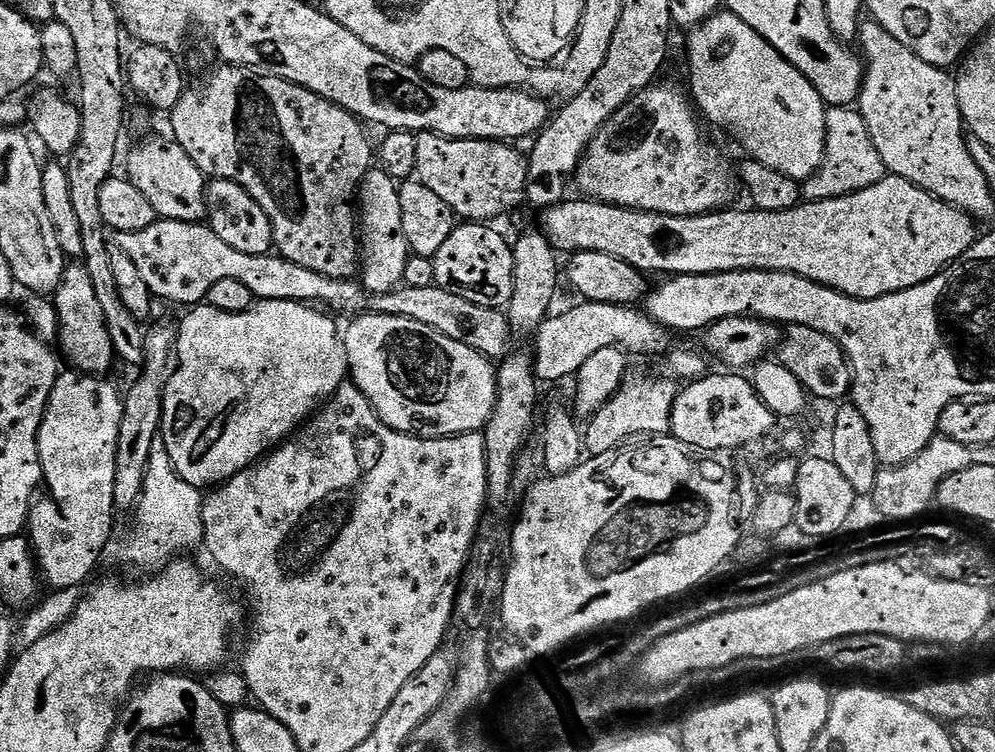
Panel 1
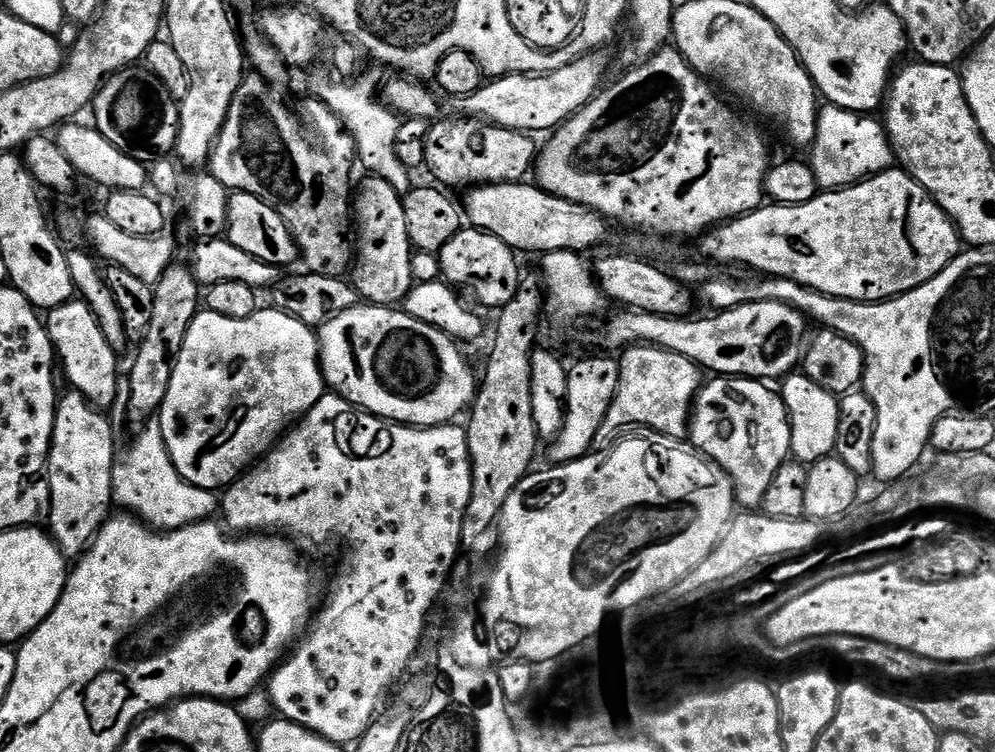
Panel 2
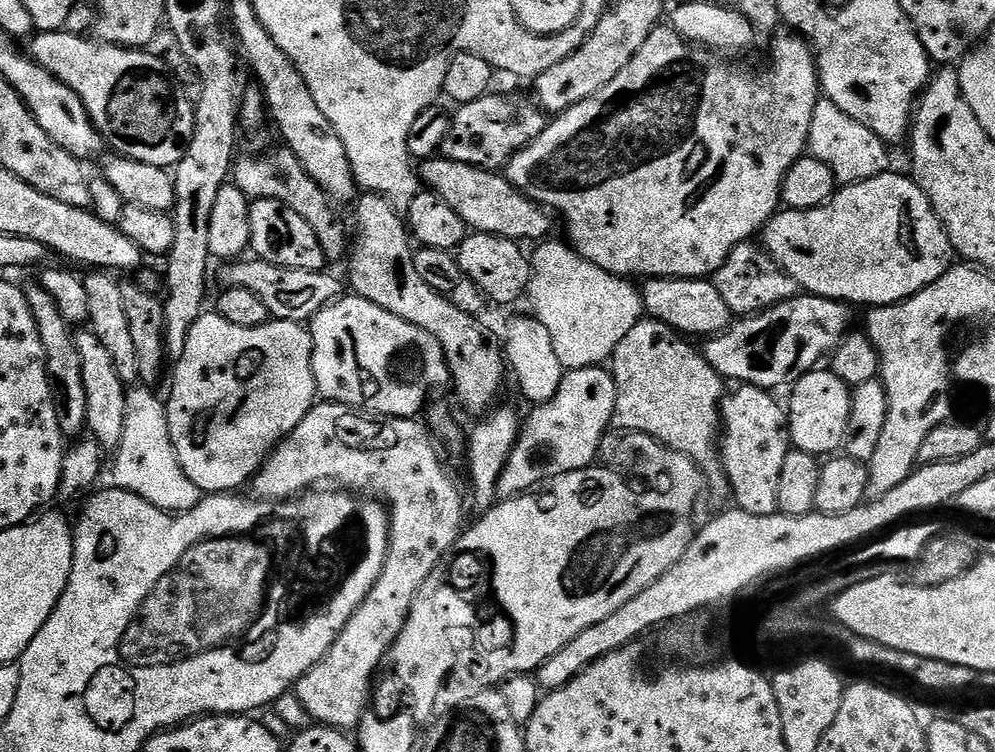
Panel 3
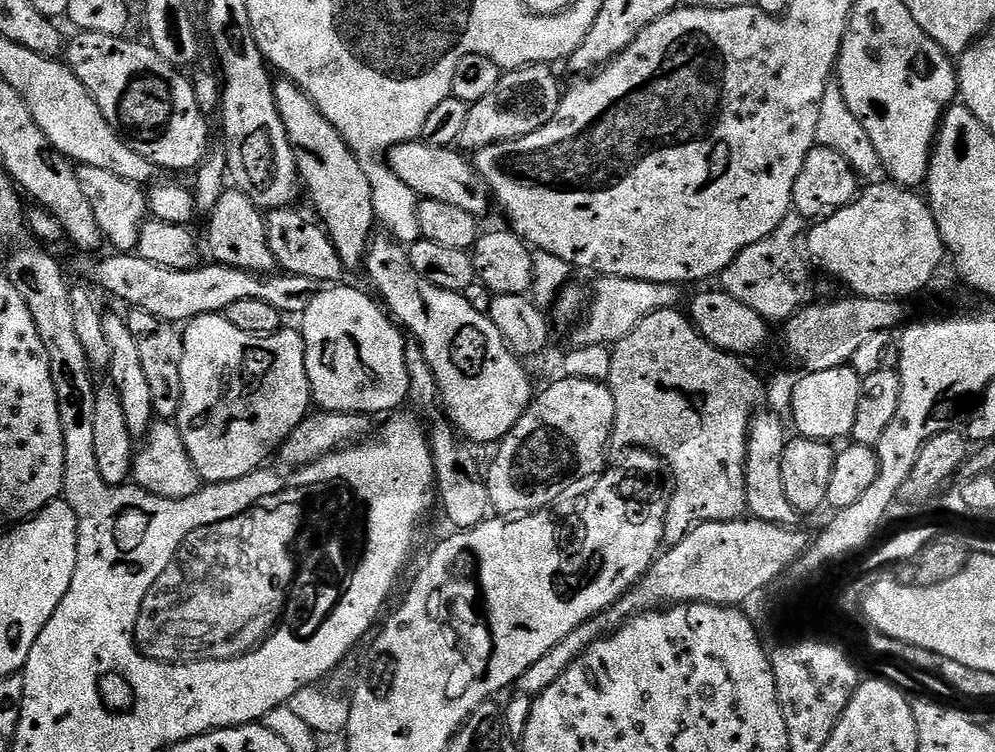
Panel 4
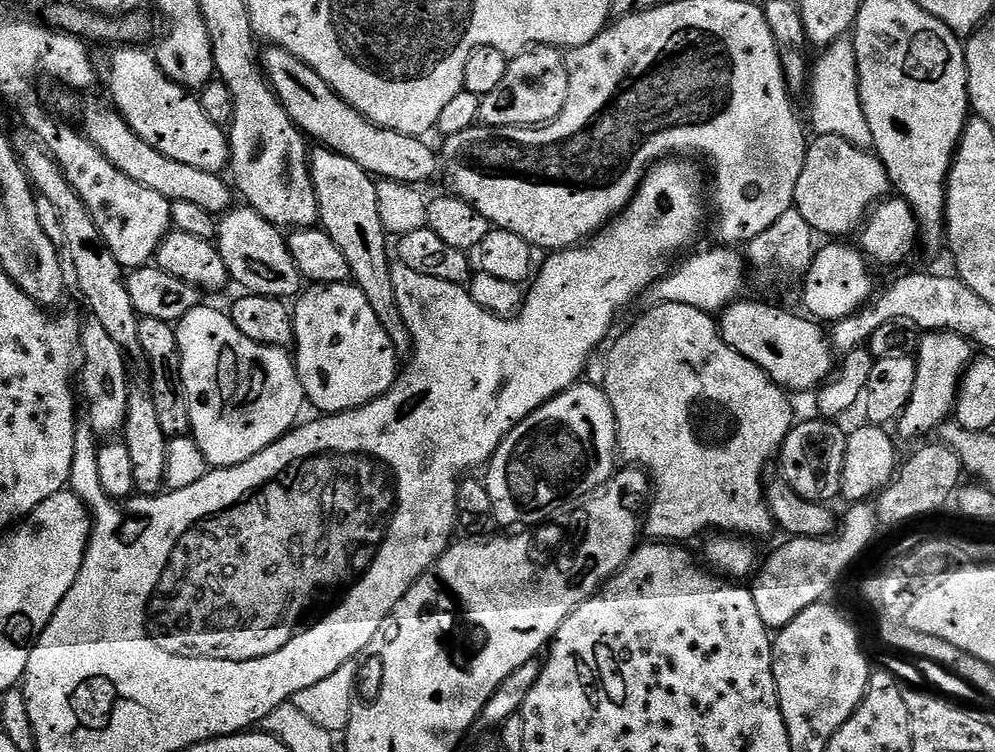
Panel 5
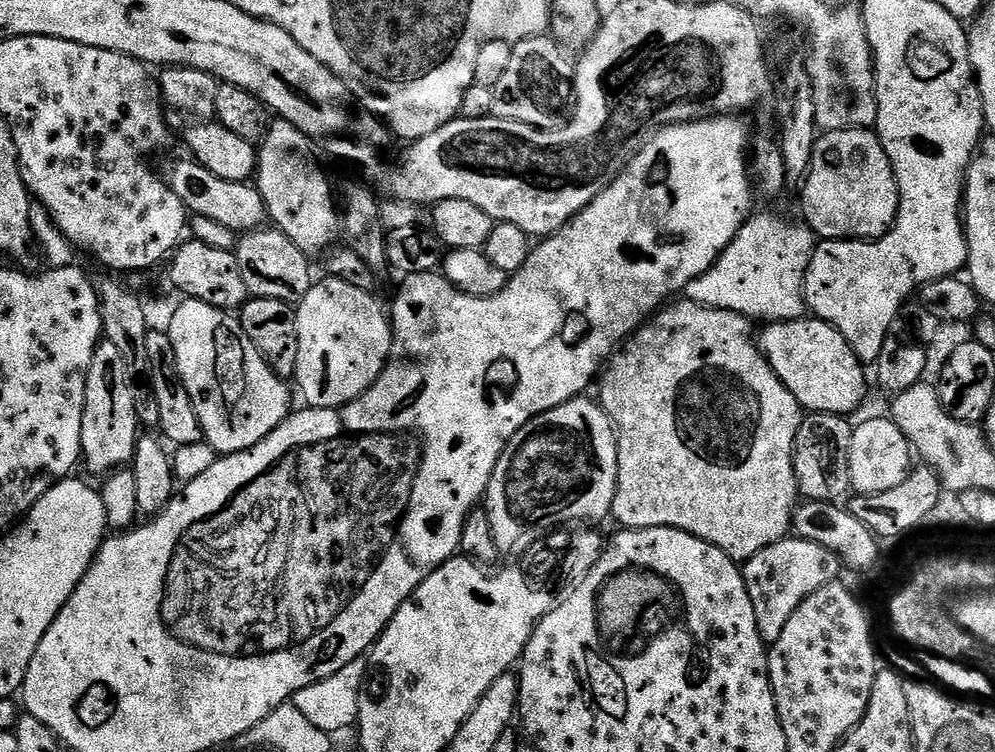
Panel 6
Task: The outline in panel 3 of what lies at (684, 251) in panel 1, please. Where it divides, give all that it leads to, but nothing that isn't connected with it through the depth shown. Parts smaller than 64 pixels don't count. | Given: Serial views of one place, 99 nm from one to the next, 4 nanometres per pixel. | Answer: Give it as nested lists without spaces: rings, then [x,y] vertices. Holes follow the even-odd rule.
[[[433,158],[419,165],[418,176],[427,191],[442,197],[461,216],[469,229],[477,233],[504,236],[517,242],[540,242],[549,235],[547,232],[552,228],[553,217],[529,196],[520,193],[508,181],[507,175],[499,171],[470,166],[466,162]],[[895,170],[883,172],[881,176],[875,176],[869,180],[859,180],[856,184],[850,184],[841,187],[836,195],[828,201],[827,204],[811,208],[805,212],[795,210],[780,210],[769,220],[762,233],[763,247],[767,253],[776,260],[781,268],[799,284],[805,293],[813,296],[825,296],[831,300],[843,300],[849,306],[856,304],[868,304],[867,306],[883,306],[885,304],[898,304],[901,300],[909,300],[914,294],[918,294],[926,286],[930,286],[936,281],[942,273],[947,272],[950,267],[950,245],[948,242],[948,233],[945,232],[943,224],[940,223],[932,204],[926,198],[926,194],[916,185],[911,175],[904,174],[899,176]]]

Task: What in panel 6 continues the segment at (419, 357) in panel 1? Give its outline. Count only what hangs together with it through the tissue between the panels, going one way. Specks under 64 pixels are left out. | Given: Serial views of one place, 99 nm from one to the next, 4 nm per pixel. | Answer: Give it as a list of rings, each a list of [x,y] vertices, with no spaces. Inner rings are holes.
[[[331,278],[317,279],[313,283],[312,288],[304,295],[298,307],[295,309],[296,313],[296,329],[298,330],[298,358],[296,359],[296,374],[294,383],[300,387],[300,392],[304,395],[303,403],[310,408],[342,408],[349,404],[352,400],[357,400],[364,391],[370,387],[373,382],[378,379],[384,372],[384,367],[388,364],[388,355],[392,349],[392,326],[390,323],[389,313],[375,300],[375,295],[366,290],[358,290],[358,286],[346,286],[346,282],[341,280],[333,280]]]

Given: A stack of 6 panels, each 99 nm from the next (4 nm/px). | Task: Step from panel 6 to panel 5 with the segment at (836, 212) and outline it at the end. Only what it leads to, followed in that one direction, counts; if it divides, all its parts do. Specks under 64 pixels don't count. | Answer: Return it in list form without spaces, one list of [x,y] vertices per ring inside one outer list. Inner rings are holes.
[[[816,136],[809,143],[806,162],[802,166],[802,175],[798,177],[798,186],[794,190],[794,207],[816,234],[824,238],[848,238],[863,225],[869,211],[889,195],[888,175],[881,162],[867,147],[852,144],[846,138],[837,136]]]

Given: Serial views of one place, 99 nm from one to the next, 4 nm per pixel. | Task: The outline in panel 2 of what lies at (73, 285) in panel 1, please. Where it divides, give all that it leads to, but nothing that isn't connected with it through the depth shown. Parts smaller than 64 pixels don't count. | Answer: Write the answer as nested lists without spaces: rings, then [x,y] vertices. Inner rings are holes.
[[[79,298],[67,300],[62,306],[51,309],[46,316],[48,337],[56,349],[59,367],[68,374],[68,380],[75,391],[81,392],[89,404],[101,410],[108,410],[118,400],[116,391],[122,372],[116,365],[118,354],[106,342],[94,310]]]

